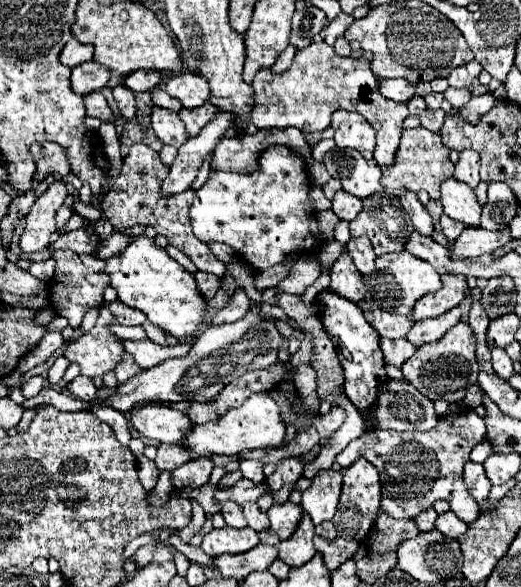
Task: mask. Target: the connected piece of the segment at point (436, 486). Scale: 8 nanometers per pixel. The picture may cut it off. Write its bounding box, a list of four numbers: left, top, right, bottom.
[335,409,485,523]

